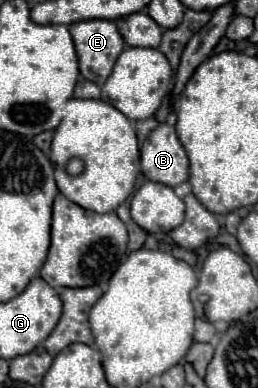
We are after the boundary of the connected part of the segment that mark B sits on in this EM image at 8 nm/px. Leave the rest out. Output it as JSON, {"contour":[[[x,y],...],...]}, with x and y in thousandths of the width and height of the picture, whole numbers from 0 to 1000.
{"contour":[[[628,317],[574,348],[550,374],[543,425],[566,461],[651,482],[682,482],[729,461],[729,399],[667,322]]]}

